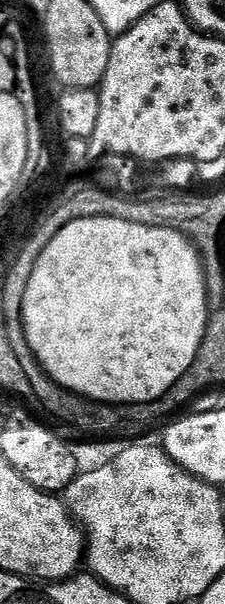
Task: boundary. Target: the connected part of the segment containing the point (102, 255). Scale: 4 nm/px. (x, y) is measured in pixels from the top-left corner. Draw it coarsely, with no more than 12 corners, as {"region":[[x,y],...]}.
{"region":[[71,221],[21,331],[64,391],[155,403],[209,304],[170,227]]}

